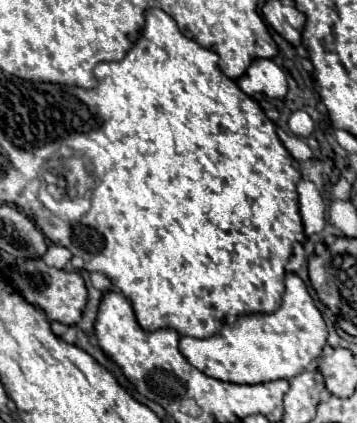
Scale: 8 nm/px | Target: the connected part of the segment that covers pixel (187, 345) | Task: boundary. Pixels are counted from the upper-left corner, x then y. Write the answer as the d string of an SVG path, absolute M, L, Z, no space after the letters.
M287 274L283 304L279 306L279 310L275 314L271 314L271 316L269 314L241 316L241 318L229 322L225 332L221 332L213 338L207 338L207 340L183 336L179 340L179 350L197 370L201 370L203 374L207 374L211 378L217 378L223 382L233 382L233 384L265 384L265 382L273 382L279 378L289 380L289 378L301 374L315 358L321 356L325 344L327 344L327 326L309 294L305 282L297 274Z

